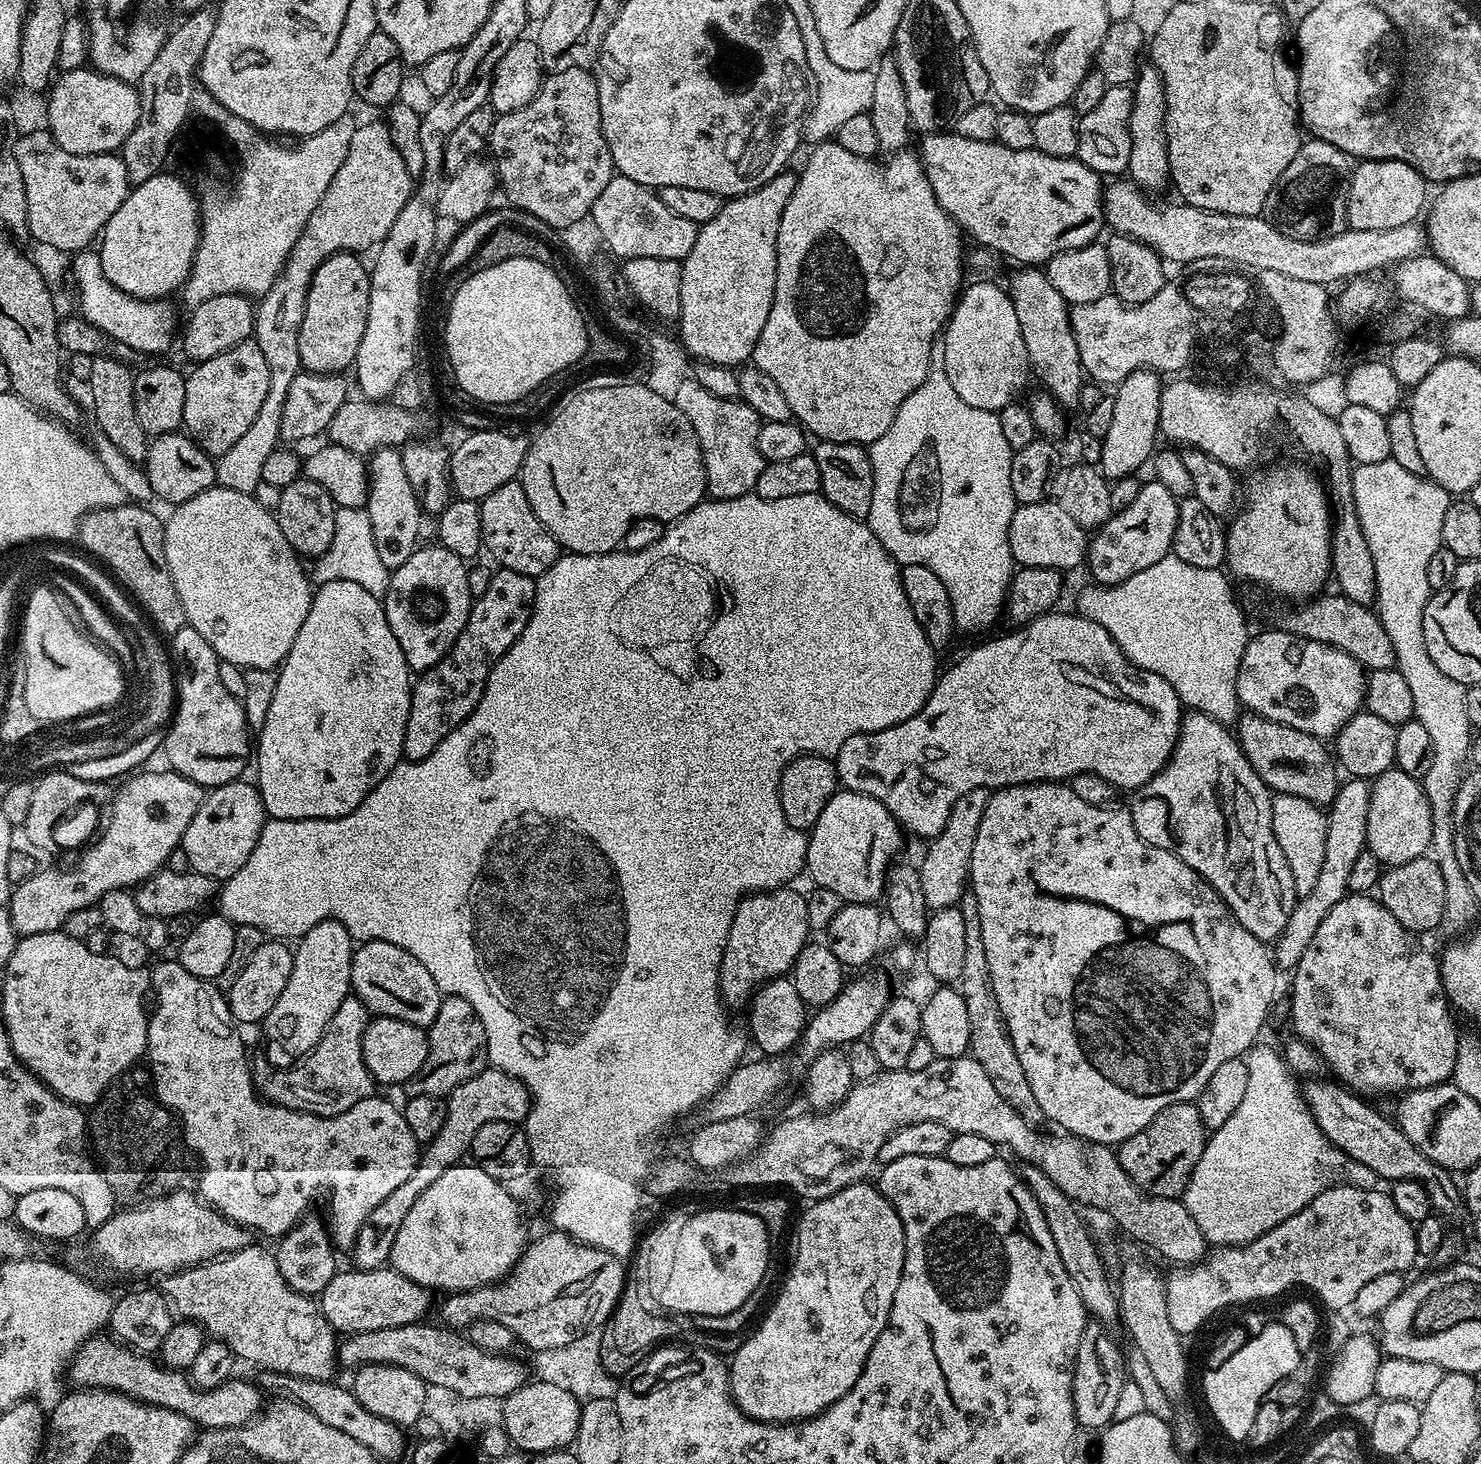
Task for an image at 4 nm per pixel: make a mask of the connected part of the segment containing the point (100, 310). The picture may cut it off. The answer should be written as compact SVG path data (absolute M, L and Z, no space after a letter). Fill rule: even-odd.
M96 250L77 252L71 257L72 276L76 279L76 292L80 295L79 315L108 338L117 340L118 345L132 348L137 354L143 352L164 352L172 344L172 335L177 335L176 308L171 299L139 300L128 296L106 274L102 274L100 253Z

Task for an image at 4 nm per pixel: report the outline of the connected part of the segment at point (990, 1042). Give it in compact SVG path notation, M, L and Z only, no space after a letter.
M970 888L960 895L959 908L965 921L965 963L958 981L958 987L966 1003L969 1015L970 1048L969 1053L980 1062L986 1074L990 1077L995 1090L1002 1098L1014 1107L1016 1113L1022 1114L1028 1124L1041 1125L1045 1119L1042 1108L1031 1093L1030 1082L1027 1081L1022 1069L1022 1062L1014 1051L1014 1044L1008 1036L1008 1028L1002 1018L998 998L995 997L993 982L990 980L990 970L986 961L986 950L983 949L982 924L978 915L978 900Z

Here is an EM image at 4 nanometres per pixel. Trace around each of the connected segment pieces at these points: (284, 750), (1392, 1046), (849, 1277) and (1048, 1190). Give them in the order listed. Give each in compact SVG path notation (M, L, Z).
M326 582L319 585L315 589L312 605L306 614L306 622L302 622L302 630L298 630L294 646L290 646L283 664L279 665L274 698L271 699L265 725L258 733L258 743L254 748L254 761L256 760L254 780L260 789L265 813L274 820L337 820L340 816L354 811L368 797L371 788L378 786L378 782L382 782L382 778L386 778L386 774L390 774L390 770L401 763L413 683L414 676L402 654L402 646L398 646L398 638L394 638L390 622L386 622L381 597L370 594L370 590L362 590L362 586L356 585L355 582Z
M1349 894L1322 918L1322 926L1318 926L1310 946L1306 946L1306 954L1298 962L1294 970L1296 976L1292 980L1292 1028L1297 1037L1312 1047L1320 1055L1321 1061L1337 1075L1335 1076L1351 1091L1370 1098L1372 1094L1403 1094L1413 1088L1425 1088L1431 1084L1442 1084L1451 1081L1452 1071L1456 1065L1456 1055L1461 1037L1456 1036L1456 1024L1452 1021L1453 1009L1450 1007L1444 987L1440 982L1440 965L1437 957L1423 944L1419 935L1409 932L1379 899L1368 894Z
M861 1182L851 1184L838 1194L830 1194L826 1198L809 1203L808 1209L800 1216L800 1225L796 1228L796 1257L792 1260L792 1269L776 1296L776 1301L763 1313L762 1319L751 1329L752 1337L733 1354L730 1359L730 1371L728 1373L728 1385L732 1387L732 1401L746 1413L751 1420L760 1420L763 1424L791 1424L802 1420L809 1420L820 1412L826 1411L842 1394L846 1394L858 1382L858 1378L864 1369L866 1358L888 1321L890 1306L894 1302L894 1290L898 1290L898 1282L902 1278L902 1266L904 1265L904 1231L902 1222L894 1210L892 1203L880 1193L875 1183Z
M1024 1164L1019 1169L1018 1175L1024 1184L1034 1194L1042 1214L1046 1218L1046 1226L1050 1226L1050 1238L1054 1238L1054 1246L1058 1246L1058 1258L1062 1258L1062 1266L1074 1282L1074 1290L1084 1303L1085 1313L1093 1321L1099 1322L1105 1326L1115 1325L1120 1318L1120 1298L1117 1289L1108 1281L1109 1269L1105 1267L1103 1258L1099 1256L1099 1247L1097 1241L1092 1241L1092 1236L1088 1233L1088 1226L1080 1217L1081 1209L1067 1196L1050 1182L1046 1174L1033 1164Z

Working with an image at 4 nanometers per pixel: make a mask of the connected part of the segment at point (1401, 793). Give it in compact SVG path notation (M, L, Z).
M1393 766L1388 772L1375 777L1371 785L1372 801L1366 822L1366 848L1380 859L1381 865L1393 868L1414 862L1419 856L1428 856L1432 846L1432 807L1424 793L1424 785L1410 774Z

